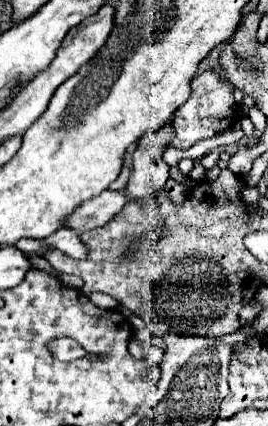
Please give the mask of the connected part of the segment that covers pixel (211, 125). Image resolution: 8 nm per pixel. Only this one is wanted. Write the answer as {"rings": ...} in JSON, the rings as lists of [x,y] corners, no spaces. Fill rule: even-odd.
{"rings":[[[211,70],[199,74],[191,82],[191,96],[189,96],[189,100],[179,108],[179,112],[175,112],[175,116],[171,120],[171,124],[175,128],[175,136],[171,140],[171,146],[187,150],[197,140],[203,140],[203,138],[221,134],[225,130],[231,130],[233,128],[231,110],[233,110],[233,86],[231,86],[231,82],[227,82],[225,78],[219,78]]]}

